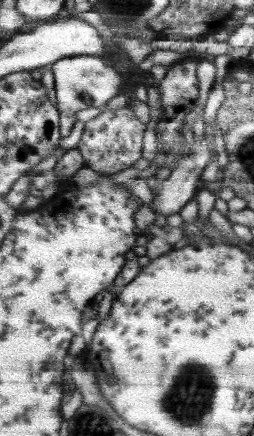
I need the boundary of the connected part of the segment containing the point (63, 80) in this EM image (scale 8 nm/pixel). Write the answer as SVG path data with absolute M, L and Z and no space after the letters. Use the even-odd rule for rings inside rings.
M68 56L64 60L58 60L50 68L52 77L54 77L54 91L56 91L58 109L61 109L62 137L68 136L73 126L78 124L77 111L88 109L88 107L102 109L112 97L116 97L122 91L122 85L124 85L122 75L116 69L112 69L110 65L106 65L102 56Z

